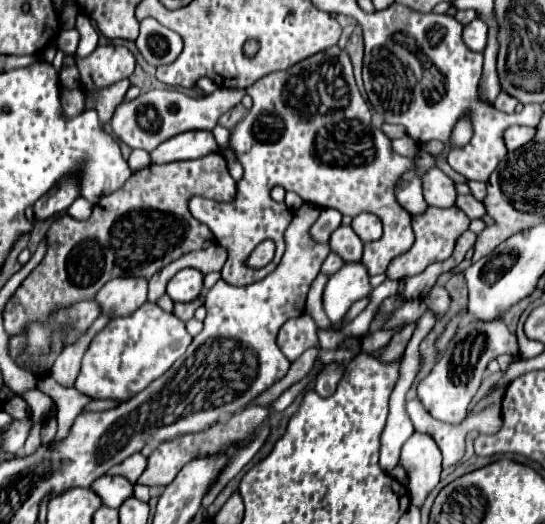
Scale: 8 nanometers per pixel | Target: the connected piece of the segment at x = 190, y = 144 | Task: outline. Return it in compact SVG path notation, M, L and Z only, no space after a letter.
M188 131L164 141L164 145L158 145L150 157L154 163L172 163L180 159L200 159L218 149L220 147L210 131Z

